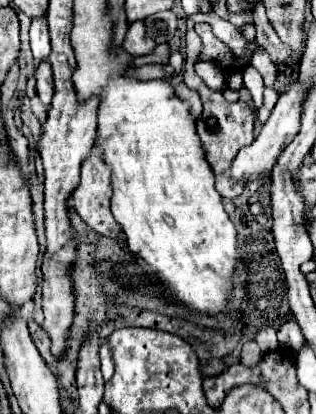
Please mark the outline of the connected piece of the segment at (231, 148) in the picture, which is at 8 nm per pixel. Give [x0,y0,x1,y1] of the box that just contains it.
[183,30,253,200]

